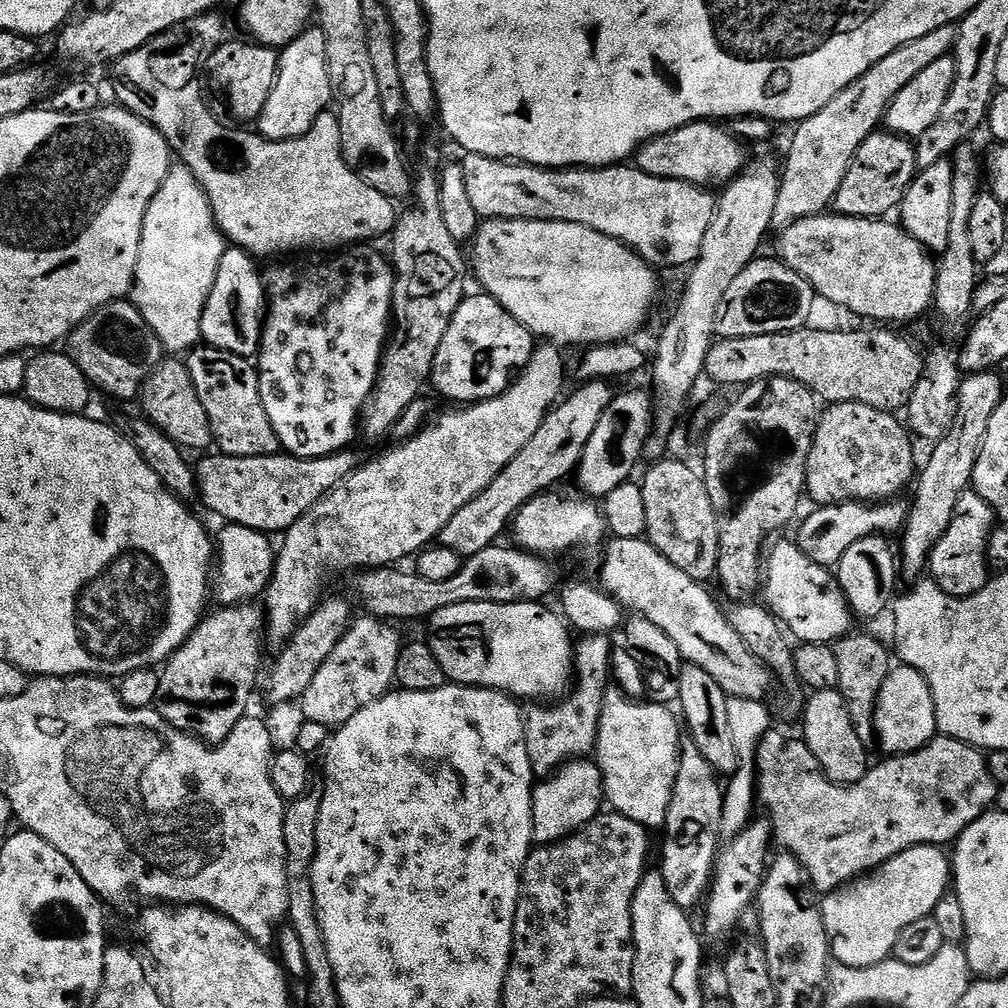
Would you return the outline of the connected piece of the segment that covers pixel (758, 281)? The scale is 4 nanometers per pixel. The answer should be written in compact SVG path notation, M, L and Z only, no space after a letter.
M778 258L752 260L730 282L726 294L718 302L718 314L716 315L716 336L719 339L726 338L754 338L758 334L782 334L793 332L805 327L812 316L812 311L818 305L818 297L815 290L790 266L786 266Z

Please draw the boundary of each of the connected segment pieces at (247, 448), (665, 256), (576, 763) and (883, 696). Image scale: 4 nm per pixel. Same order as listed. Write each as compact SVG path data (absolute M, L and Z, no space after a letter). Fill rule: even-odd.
M197 346L187 353L186 363L194 390L198 390L198 399L206 409L206 418L210 418L215 447L221 453L238 458L258 458L281 451L278 434L274 434L274 426L270 426L270 418L266 418L266 406L262 406L260 373L249 357Z
M484 158L475 162L476 167L467 171L466 186L474 210L481 219L553 220L590 226L590 230L598 230L634 249L647 264L653 266L665 264L668 268L680 268L683 264L695 264L700 257L702 238L706 238L706 230L710 230L710 222L716 213L717 197L711 196L707 187L681 180L654 178L635 166L536 168L533 164Z
M588 758L568 761L532 789L533 841L537 845L547 846L564 840L601 815L604 803L604 780L600 776L600 767Z
M893 667L878 694L874 710L875 743L885 748L888 756L905 756L926 746L937 735L934 698L926 678L918 670Z

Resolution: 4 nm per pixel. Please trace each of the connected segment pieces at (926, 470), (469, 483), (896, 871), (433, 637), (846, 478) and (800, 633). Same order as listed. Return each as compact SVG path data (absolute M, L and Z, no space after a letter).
M996 370L970 372L961 379L960 389L957 391L954 424L941 440L931 445L932 453L919 469L918 479L914 484L916 493L912 496L912 504L910 500L906 523L902 529L902 576L903 579L905 576L908 582L919 581L925 575L928 559L938 538L946 534L946 526L950 526L954 518L958 498L963 492L969 491L980 447L990 426L990 418L994 418L994 410L998 410L1000 399L1006 395L1004 380L998 373L1000 372Z
M544 342L535 349L532 360L526 365L522 371L511 381L511 385L505 389L500 396L494 397L492 400L484 400L480 403L469 403L467 406L457 407L457 412L444 412L440 417L429 419L423 428L416 433L415 436L409 437L407 440L397 443L397 448L392 448L389 452L381 454L377 460L370 459L356 468L344 481L338 482L320 501L312 508L306 510L304 514L287 531L283 533L284 541L278 544L276 553L276 569L272 571L272 581L268 583L268 590L262 597L263 607L266 609L266 640L269 645L283 645L285 642L292 639L296 629L300 627L305 616L311 614L313 608L320 603L325 595L324 583L331 576L336 576L339 572L348 572L351 568L355 570L367 570L369 568L386 568L389 566L399 565L400 560L415 557L417 554L424 551L439 537L440 532L446 527L450 518L457 514L467 503L472 499L478 498L478 494L482 494L484 490L495 478L502 469L511 462L511 459L522 450L522 446L526 446L526 442L530 442L530 438L534 438L534 434L538 434L538 426L542 426L545 416L548 415L550 409L561 399L560 391L564 388L564 356L559 347L552 342Z
M919 844L823 897L820 913L837 965L862 968L882 963L892 956L898 934L910 922L932 915L954 876L949 853L944 852L934 844Z
M520 600L516 604L462 602L458 606L446 606L428 617L426 643L430 650L434 650L438 662L442 662L442 670L451 683L470 688L492 688L521 701L552 702L563 697L573 683L574 639L563 615L559 611L551 612L546 605L544 602Z
M862 402L830 404L819 413L806 474L806 492L809 497L812 495L813 505L887 502L899 497L900 491L908 483L908 487L913 483L918 472L916 452L912 449L914 440L909 429L903 423L900 425L896 418L891 412L883 412Z
M791 539L779 540L771 545L762 572L762 596L764 592L763 599L772 615L787 629L791 639L800 644L832 644L849 635L854 628L852 607L835 571L806 558Z

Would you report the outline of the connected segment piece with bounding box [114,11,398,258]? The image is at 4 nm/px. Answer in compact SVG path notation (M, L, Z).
M219 11L203 12L201 16L190 18L190 22L186 22L179 28L172 29L171 32L158 34L150 42L138 46L138 50L134 50L130 54L123 56L121 60L115 61L114 69L116 68L116 76L114 75L114 83L116 85L116 98L119 107L130 110L134 115L150 122L152 126L157 128L168 139L168 144L172 148L173 153L178 157L179 163L196 175L196 181L200 183L200 188L207 194L208 201L212 207L212 217L216 219L216 227L224 233L225 241L231 242L238 248L247 248L253 257L276 256L279 252L296 252L299 248L343 250L355 245L357 242L371 241L368 240L371 236L387 237L396 226L398 219L397 205L389 197L378 194L378 190L374 190L374 186L367 184L346 162L344 151L342 150L342 130L340 129L339 118L335 111L323 112L314 122L314 126L310 126L310 130L305 136L299 136L293 140L267 140L266 137L260 135L259 131L243 132L240 129L243 127L232 126L236 128L227 128L226 125L219 124L216 121L215 114L208 109L208 104L204 101L204 88L200 85L200 72L202 76L202 65L214 50L222 47L226 37L229 35L228 28L224 25L224 20L220 15Z

